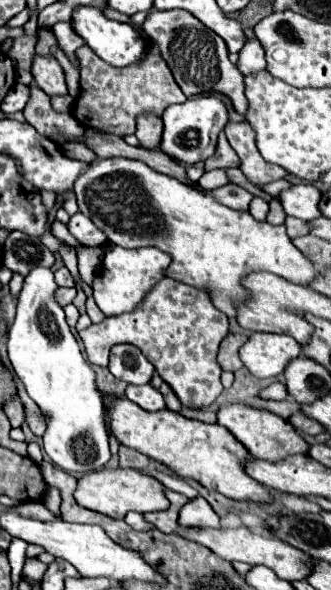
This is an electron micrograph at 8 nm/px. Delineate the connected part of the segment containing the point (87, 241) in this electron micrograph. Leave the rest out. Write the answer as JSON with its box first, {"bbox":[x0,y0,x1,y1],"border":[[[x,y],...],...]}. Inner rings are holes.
{"bbox":[69,213,107,247],"border":[[[75,213],[69,221],[69,231],[75,235],[75,239],[85,247],[103,247],[107,243],[105,233],[95,227],[95,223],[85,217],[83,213]]]}

